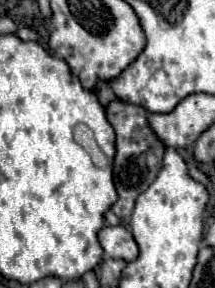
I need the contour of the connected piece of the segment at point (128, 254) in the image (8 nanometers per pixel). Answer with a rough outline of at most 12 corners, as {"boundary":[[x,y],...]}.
{"boundary":[[123,225],[99,231],[105,255],[133,261],[139,255],[133,235]]}

